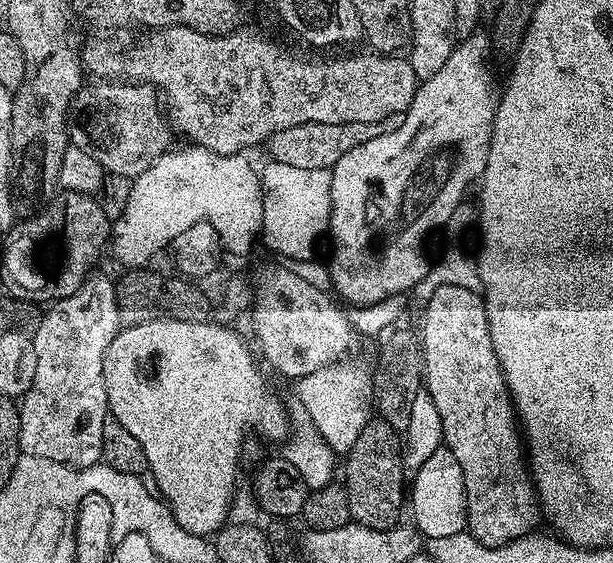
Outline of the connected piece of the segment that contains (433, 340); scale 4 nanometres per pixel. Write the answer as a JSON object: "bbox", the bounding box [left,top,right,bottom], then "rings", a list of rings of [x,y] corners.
{"bbox":[422,285,542,547],"rings":[[[444,285],[423,304],[422,309],[422,383],[438,409],[438,417],[442,417],[443,446],[454,453],[455,460],[462,467],[468,511],[466,531],[483,547],[505,546],[537,530],[536,522],[541,522],[542,508],[526,466],[526,451],[518,430],[516,409],[512,406],[508,386],[504,384],[504,374],[494,353],[494,341],[490,341],[490,325],[486,321],[484,300],[468,288]]]}

